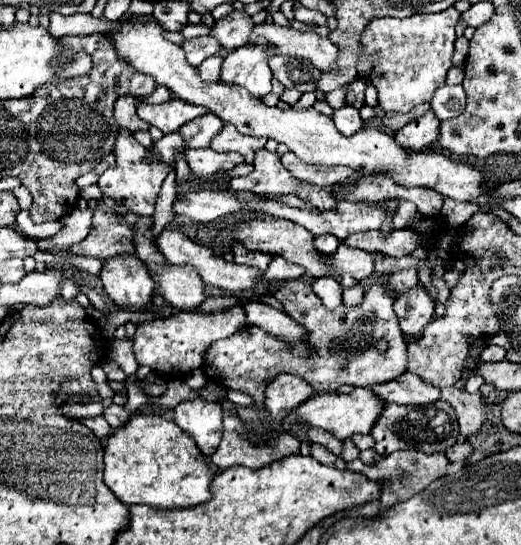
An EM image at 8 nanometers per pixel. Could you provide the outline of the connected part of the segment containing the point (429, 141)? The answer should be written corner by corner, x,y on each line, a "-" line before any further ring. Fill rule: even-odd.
430,110
426,116
406,124
402,130
394,134
394,140
398,146
402,146
406,152
420,152
428,146
432,146
438,140
438,120
434,112

